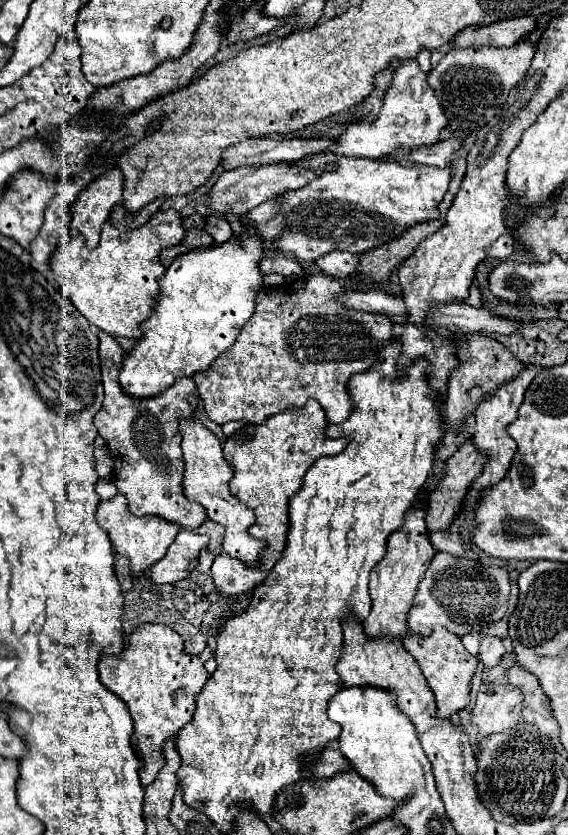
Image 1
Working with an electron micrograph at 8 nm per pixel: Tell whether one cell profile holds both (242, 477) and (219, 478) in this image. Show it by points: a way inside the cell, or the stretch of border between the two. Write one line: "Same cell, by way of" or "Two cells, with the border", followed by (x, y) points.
Two cells, with the border (222, 443), (225, 459), (233, 470), (233, 476), (229, 481), (229, 489), (241, 503), (250, 507), (255, 515)

